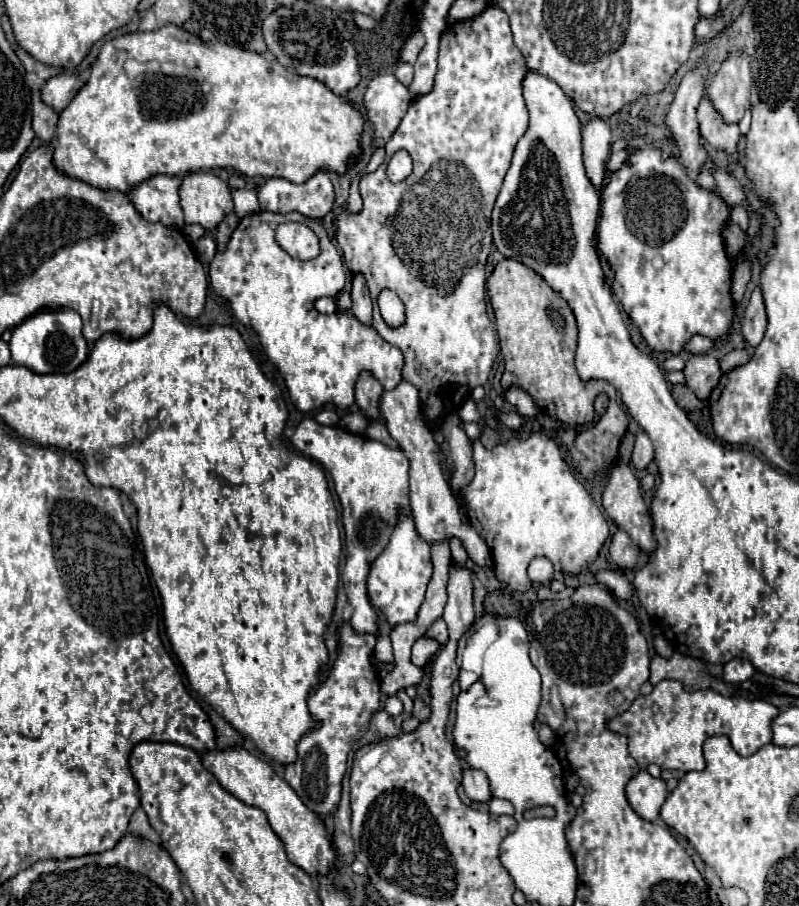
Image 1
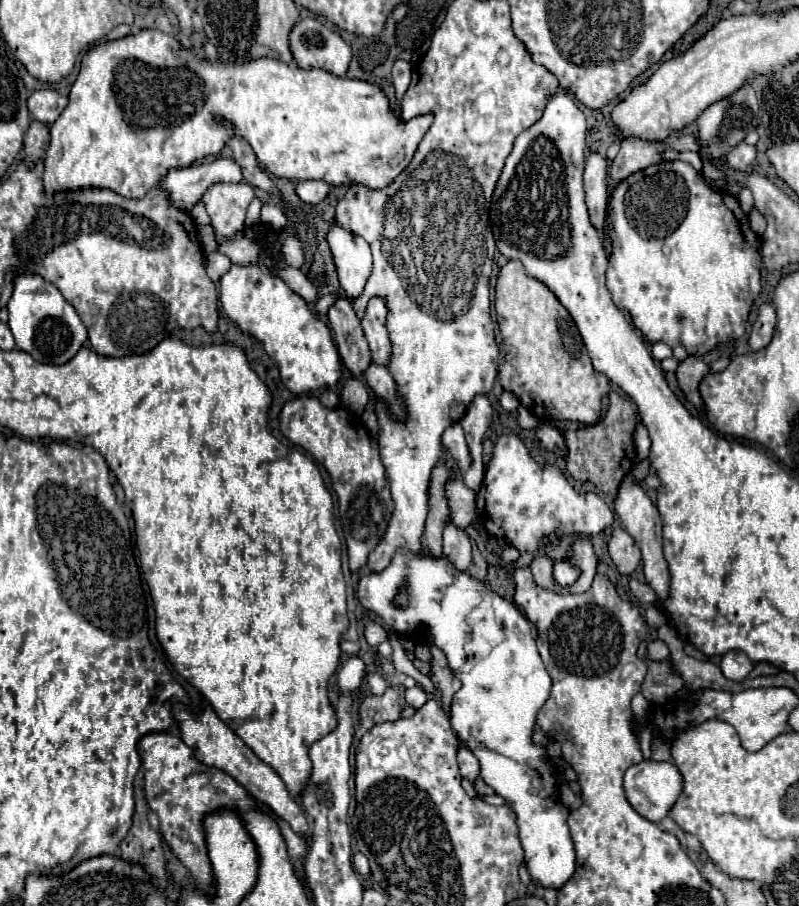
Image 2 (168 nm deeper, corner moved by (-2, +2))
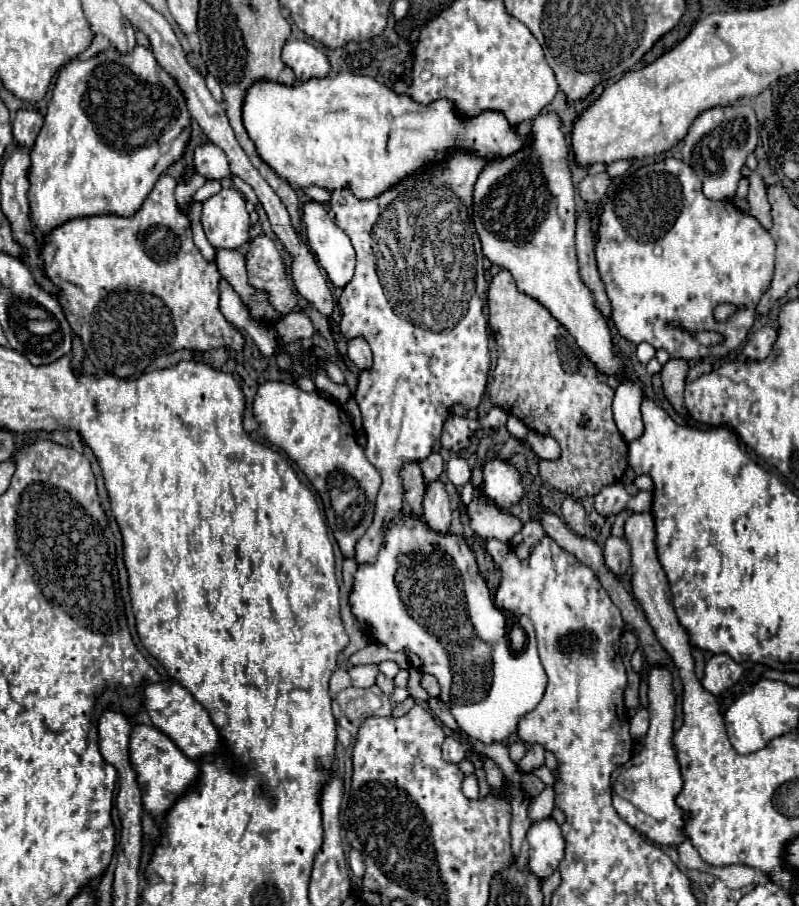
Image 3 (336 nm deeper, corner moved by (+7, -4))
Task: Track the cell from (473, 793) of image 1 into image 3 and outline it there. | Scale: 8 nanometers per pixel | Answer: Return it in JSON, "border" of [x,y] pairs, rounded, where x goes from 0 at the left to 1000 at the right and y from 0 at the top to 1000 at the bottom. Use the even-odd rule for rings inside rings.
{"border":[[[559,812],[554,819],[554,837],[564,839],[567,843],[574,843],[582,837],[582,823],[569,812]]]}

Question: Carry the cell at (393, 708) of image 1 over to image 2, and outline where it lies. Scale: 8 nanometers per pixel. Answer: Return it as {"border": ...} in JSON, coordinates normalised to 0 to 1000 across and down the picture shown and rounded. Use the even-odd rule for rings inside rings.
{"border":[[[476,742],[461,744],[458,751],[461,751],[461,759],[463,759],[463,764],[466,764],[468,768],[478,768],[478,766],[483,764],[483,759],[486,759],[486,755],[483,755],[483,751],[478,748]]]}

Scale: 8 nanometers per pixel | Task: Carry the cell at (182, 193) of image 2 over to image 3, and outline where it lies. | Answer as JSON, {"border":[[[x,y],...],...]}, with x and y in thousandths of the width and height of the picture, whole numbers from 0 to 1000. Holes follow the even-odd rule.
{"border":[[[257,157],[244,163],[244,185],[249,192],[264,199],[279,199],[289,194],[282,168],[267,157]]]}

